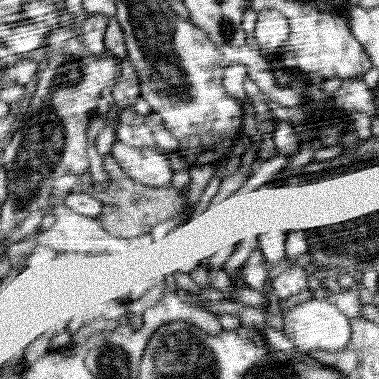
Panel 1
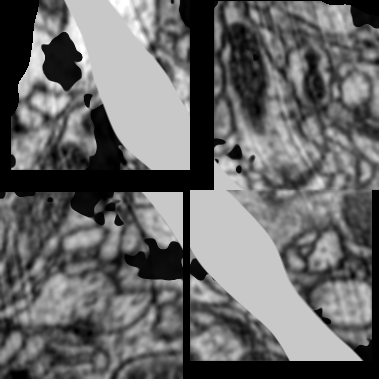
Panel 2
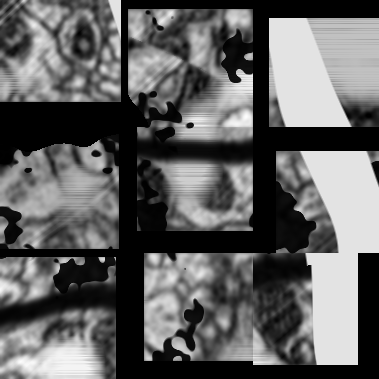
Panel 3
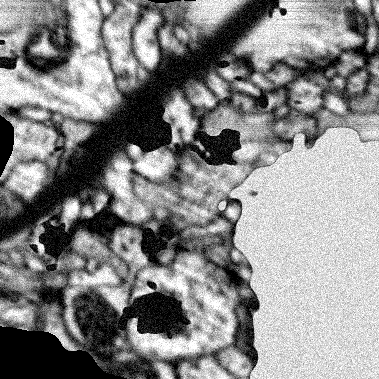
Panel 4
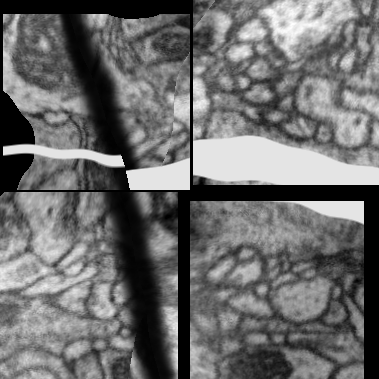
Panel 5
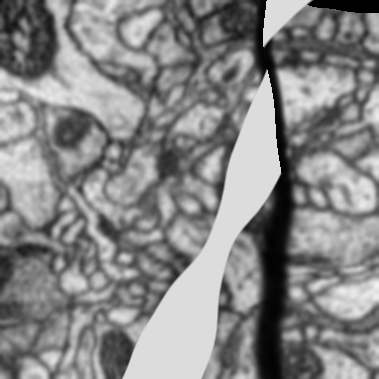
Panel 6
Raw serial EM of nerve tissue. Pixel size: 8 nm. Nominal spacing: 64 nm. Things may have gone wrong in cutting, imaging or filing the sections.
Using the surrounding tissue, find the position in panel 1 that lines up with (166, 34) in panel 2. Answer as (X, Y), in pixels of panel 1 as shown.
(76, 24)

